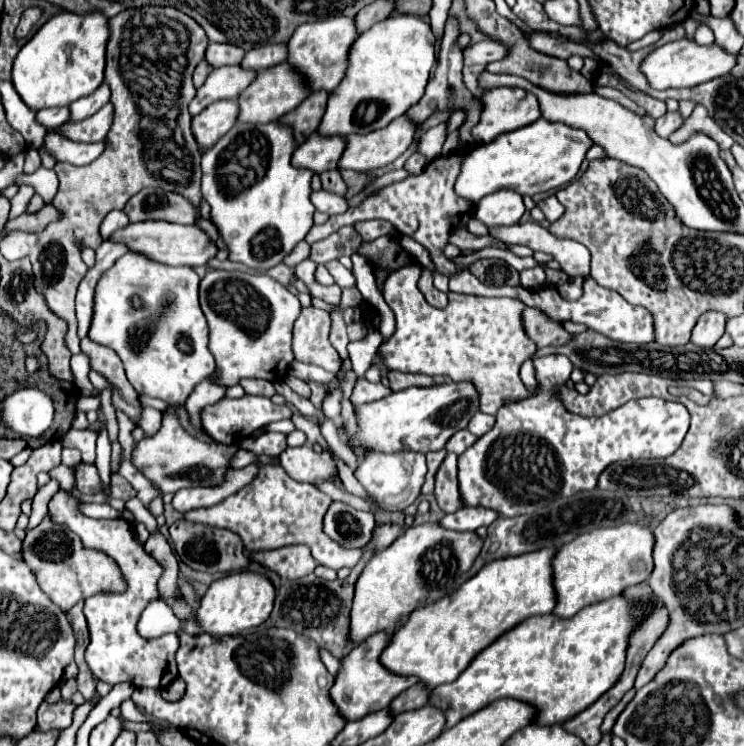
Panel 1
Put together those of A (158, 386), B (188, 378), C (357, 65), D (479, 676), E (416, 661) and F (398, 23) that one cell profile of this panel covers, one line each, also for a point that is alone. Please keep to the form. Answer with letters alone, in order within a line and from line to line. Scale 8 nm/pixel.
A B
C F
D
E

